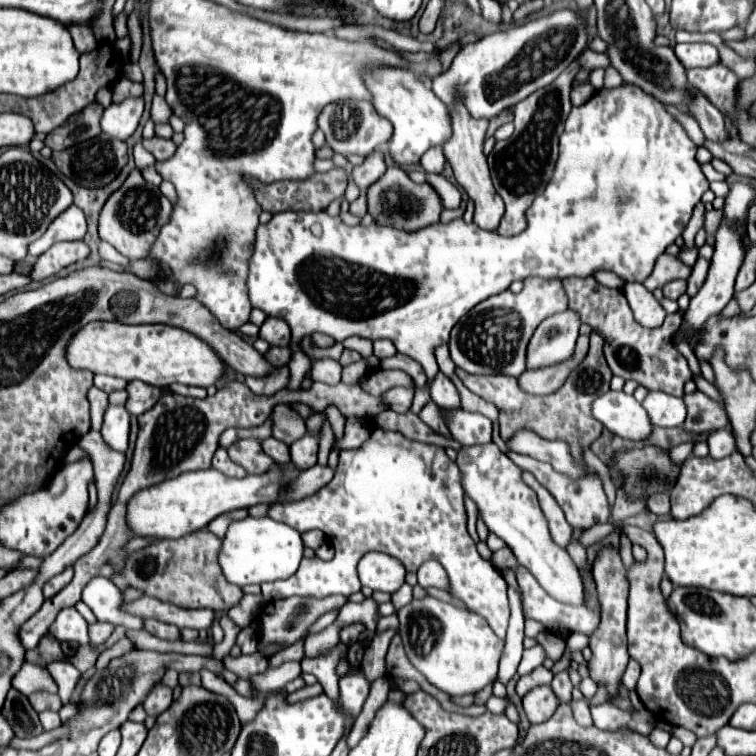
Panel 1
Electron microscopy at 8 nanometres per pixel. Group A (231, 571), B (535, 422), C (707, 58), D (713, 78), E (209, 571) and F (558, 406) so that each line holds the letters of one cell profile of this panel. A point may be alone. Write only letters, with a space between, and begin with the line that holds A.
A
B F
C
D
E

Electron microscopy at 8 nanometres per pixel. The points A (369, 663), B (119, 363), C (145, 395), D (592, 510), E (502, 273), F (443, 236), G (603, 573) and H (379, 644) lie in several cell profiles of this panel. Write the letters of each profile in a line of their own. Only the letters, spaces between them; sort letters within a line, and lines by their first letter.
A H
B
C
D
E F
G

